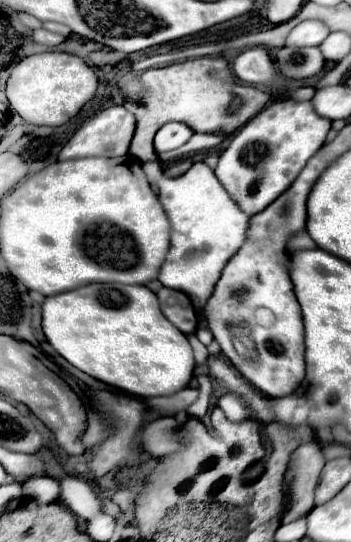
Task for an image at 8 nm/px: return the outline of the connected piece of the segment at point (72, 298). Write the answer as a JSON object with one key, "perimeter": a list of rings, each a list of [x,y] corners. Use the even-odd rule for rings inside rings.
{"perimeter":[[[90,284],[78,290],[48,296],[42,304],[42,330],[50,346],[72,366],[136,398],[170,396],[188,386],[194,372],[194,356],[186,336],[160,312],[156,294],[146,286]]]}

